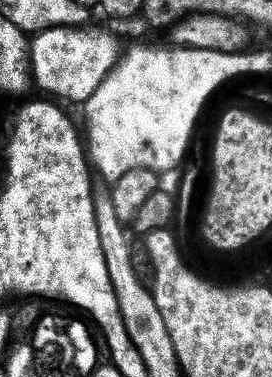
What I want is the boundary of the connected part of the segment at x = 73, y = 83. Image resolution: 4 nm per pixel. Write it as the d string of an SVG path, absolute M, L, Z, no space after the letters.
M88 29L42 30L31 39L30 74L35 85L37 82L48 93L45 95L56 100L65 98L68 102L87 103L89 96L120 61L122 49L120 50L119 44L116 43L115 36L104 30Z

